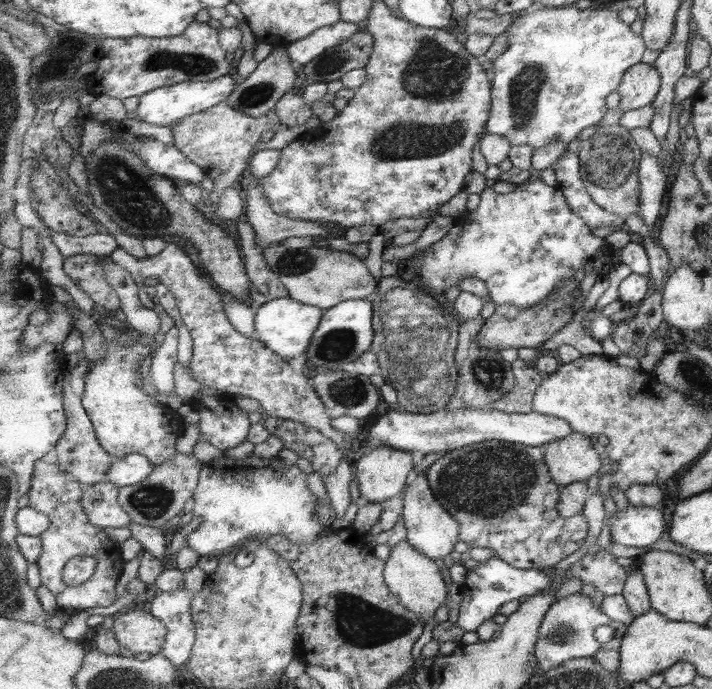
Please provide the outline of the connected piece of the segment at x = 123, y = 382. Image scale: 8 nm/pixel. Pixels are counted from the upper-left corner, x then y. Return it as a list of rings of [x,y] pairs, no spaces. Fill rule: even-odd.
[[[121,328],[117,338],[105,340],[105,345],[107,345],[107,354],[101,362],[92,364],[86,375],[86,388],[85,394],[83,394],[83,404],[91,417],[99,442],[115,458],[121,458],[128,454],[143,454],[150,458],[155,465],[173,459],[178,452],[176,442],[186,428],[183,424],[183,418],[176,409],[163,405],[156,395],[150,396],[143,389],[139,390],[139,386],[137,386],[137,371],[140,370],[143,359],[149,354],[153,355],[159,344],[150,346],[134,343]]]

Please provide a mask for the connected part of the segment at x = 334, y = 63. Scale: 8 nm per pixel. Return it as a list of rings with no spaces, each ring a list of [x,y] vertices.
[[[366,28],[357,31],[349,40],[332,46],[305,66],[308,82],[341,81],[351,70],[365,68],[369,64],[375,46],[375,35]]]

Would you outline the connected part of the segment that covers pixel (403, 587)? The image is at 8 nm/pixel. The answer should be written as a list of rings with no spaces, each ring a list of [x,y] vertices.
[[[405,539],[392,547],[391,558],[385,562],[385,582],[405,608],[417,612],[421,621],[429,624],[431,618],[435,621],[435,612],[447,602],[447,581],[443,571],[435,564],[435,559],[425,556]]]

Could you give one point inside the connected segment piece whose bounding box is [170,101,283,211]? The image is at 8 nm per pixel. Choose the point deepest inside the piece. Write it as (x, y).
(222, 140)

